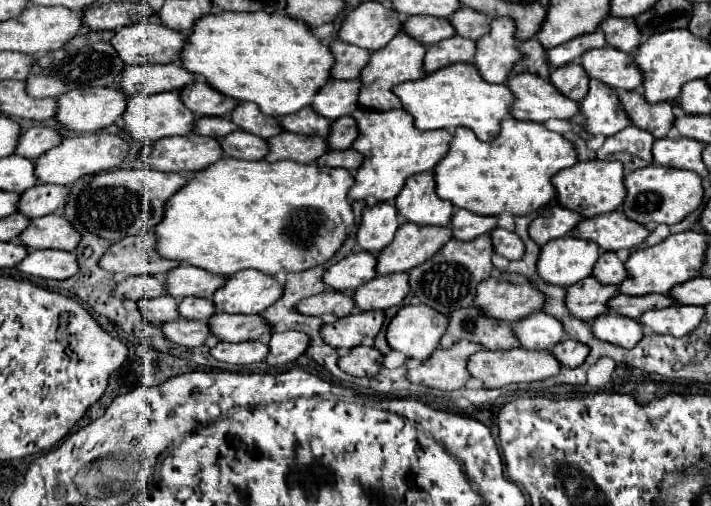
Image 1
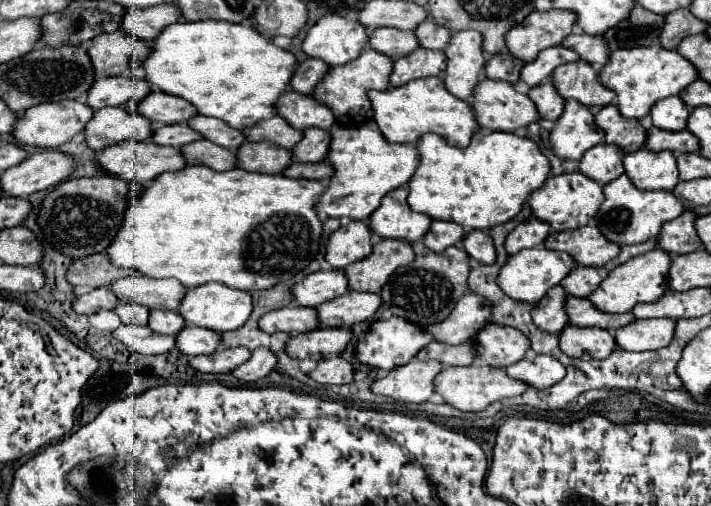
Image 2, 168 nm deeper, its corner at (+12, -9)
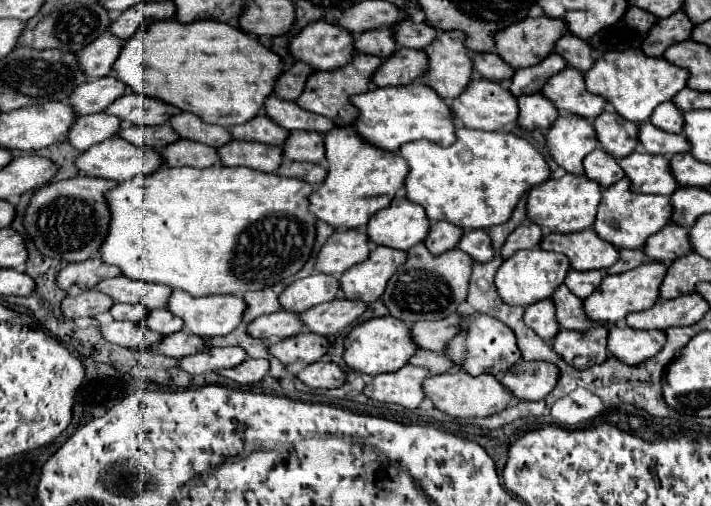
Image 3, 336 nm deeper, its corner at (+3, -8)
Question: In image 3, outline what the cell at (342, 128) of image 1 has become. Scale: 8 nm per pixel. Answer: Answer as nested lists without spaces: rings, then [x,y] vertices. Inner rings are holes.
[[[293,130],[289,140],[285,142],[283,154],[291,160],[297,160],[297,162],[323,164],[325,162],[325,140],[319,132]]]

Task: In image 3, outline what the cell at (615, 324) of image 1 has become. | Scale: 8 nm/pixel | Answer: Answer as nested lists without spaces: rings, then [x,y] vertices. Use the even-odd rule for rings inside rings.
[[[597,326],[587,332],[575,330],[559,330],[553,340],[553,348],[557,354],[565,358],[573,368],[591,368],[593,364],[605,362],[607,358],[607,328]]]

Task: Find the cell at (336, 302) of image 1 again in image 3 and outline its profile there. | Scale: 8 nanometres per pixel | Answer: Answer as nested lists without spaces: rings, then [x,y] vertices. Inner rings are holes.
[[[285,310],[267,314],[267,316],[259,316],[247,328],[247,332],[255,338],[271,338],[271,336],[289,338],[293,334],[299,334],[301,330],[303,330],[303,324],[301,324],[299,314],[285,312]]]

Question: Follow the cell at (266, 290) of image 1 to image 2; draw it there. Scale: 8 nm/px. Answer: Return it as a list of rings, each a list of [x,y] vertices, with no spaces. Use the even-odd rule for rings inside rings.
[[[206,283],[196,289],[186,289],[186,295],[180,301],[178,313],[190,325],[212,329],[216,333],[224,333],[224,331],[232,331],[244,325],[244,321],[252,313],[252,297],[246,291],[228,289],[226,285],[220,285],[220,283]]]

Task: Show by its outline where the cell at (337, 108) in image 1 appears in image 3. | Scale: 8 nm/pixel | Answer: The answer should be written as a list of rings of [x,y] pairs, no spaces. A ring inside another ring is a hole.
[[[275,94],[267,98],[265,114],[269,114],[279,126],[287,130],[315,130],[319,134],[327,134],[335,126],[327,116],[303,110],[301,106],[297,106],[297,102],[281,100]]]

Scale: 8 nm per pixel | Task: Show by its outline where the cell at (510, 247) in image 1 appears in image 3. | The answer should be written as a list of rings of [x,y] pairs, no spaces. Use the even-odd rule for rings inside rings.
[[[485,230],[465,232],[463,238],[461,238],[461,242],[459,242],[459,248],[463,252],[467,252],[475,262],[489,262],[495,256],[493,244],[491,244],[489,234]]]

